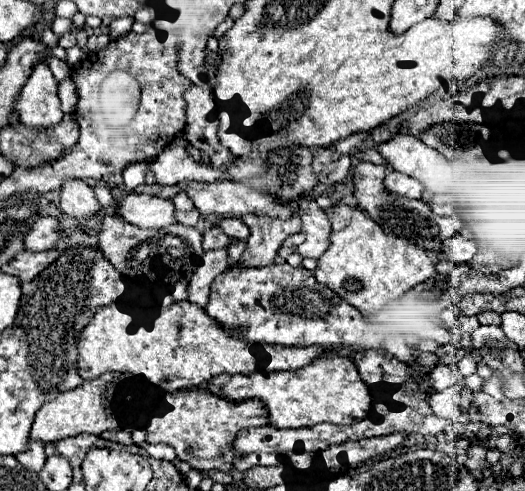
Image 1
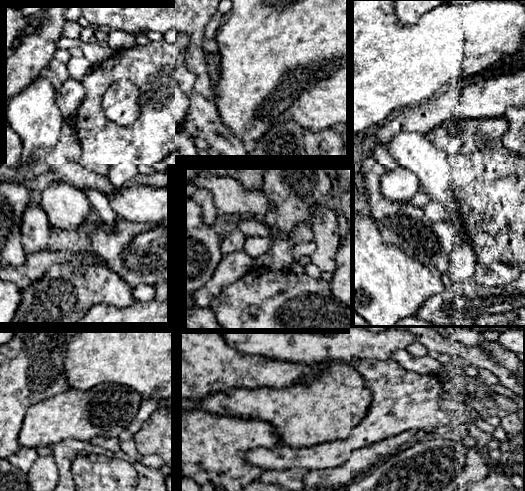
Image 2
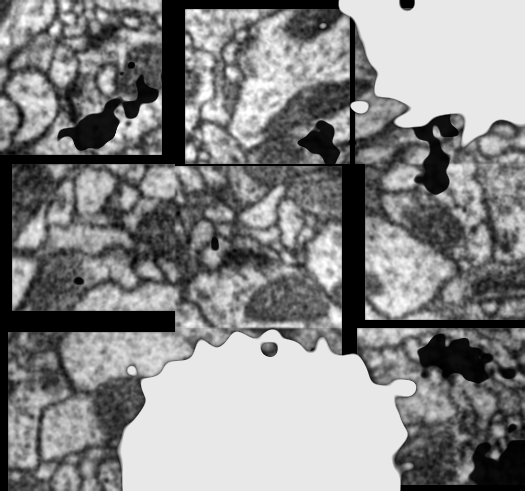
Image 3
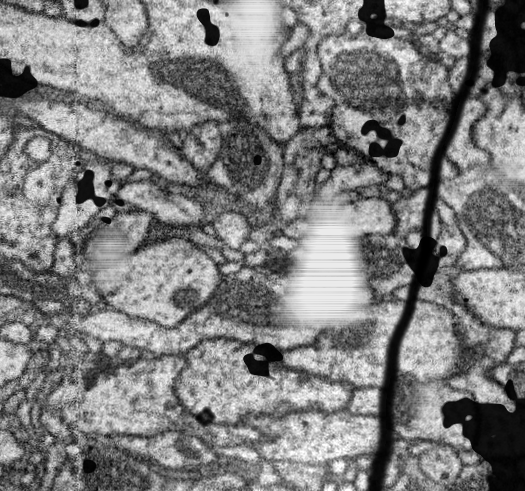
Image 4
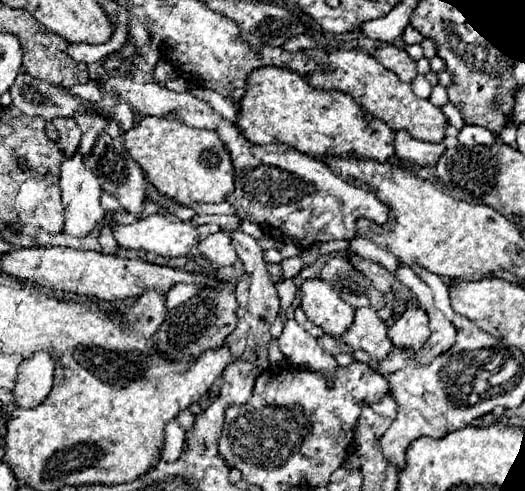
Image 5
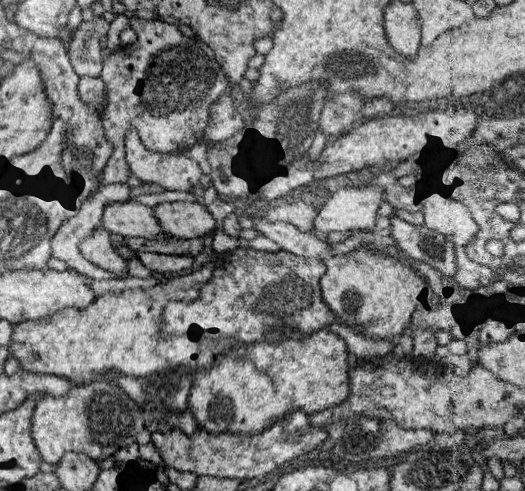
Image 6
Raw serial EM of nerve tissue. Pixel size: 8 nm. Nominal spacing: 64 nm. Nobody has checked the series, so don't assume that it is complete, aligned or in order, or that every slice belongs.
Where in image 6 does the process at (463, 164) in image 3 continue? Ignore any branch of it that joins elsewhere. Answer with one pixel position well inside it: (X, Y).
(445, 216)

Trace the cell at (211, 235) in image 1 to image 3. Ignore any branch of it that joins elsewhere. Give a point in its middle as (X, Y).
(206, 229)

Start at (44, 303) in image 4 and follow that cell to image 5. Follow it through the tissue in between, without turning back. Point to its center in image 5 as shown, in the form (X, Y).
(88, 91)

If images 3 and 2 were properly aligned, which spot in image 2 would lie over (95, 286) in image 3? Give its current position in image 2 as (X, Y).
(86, 306)

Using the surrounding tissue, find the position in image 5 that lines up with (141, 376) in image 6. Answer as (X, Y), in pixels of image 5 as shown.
(432, 190)

